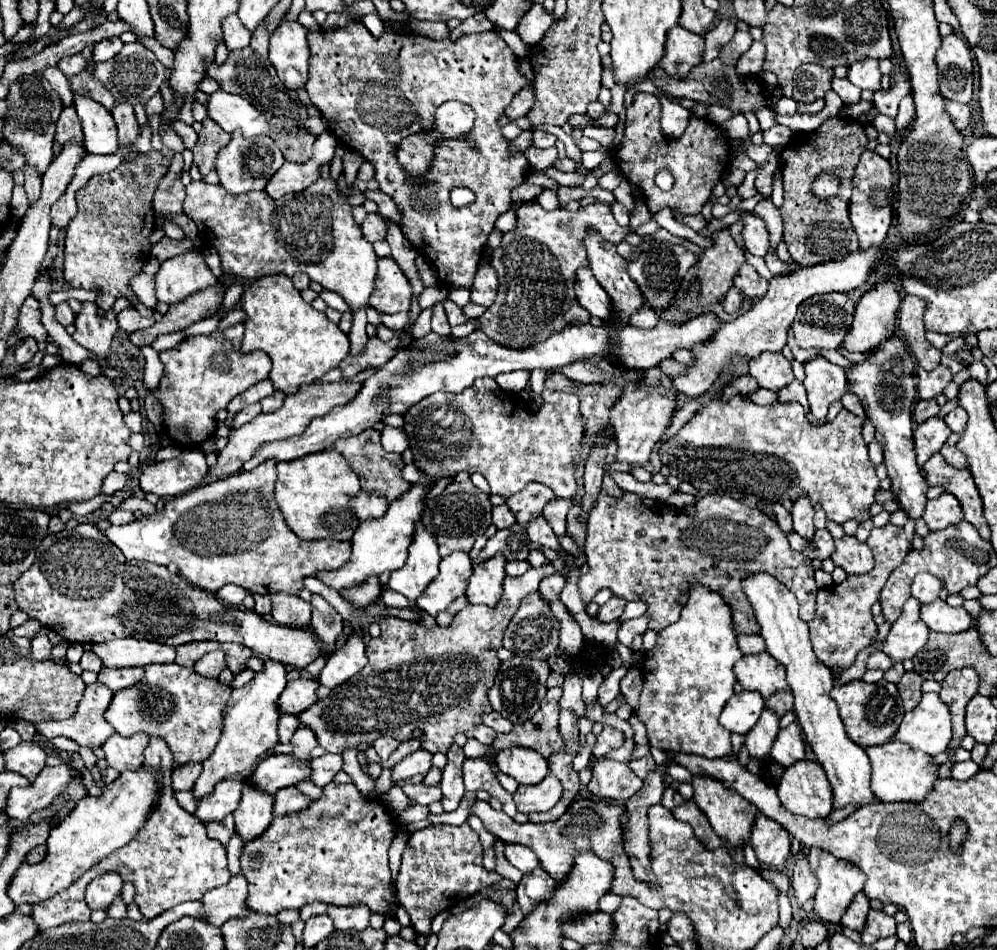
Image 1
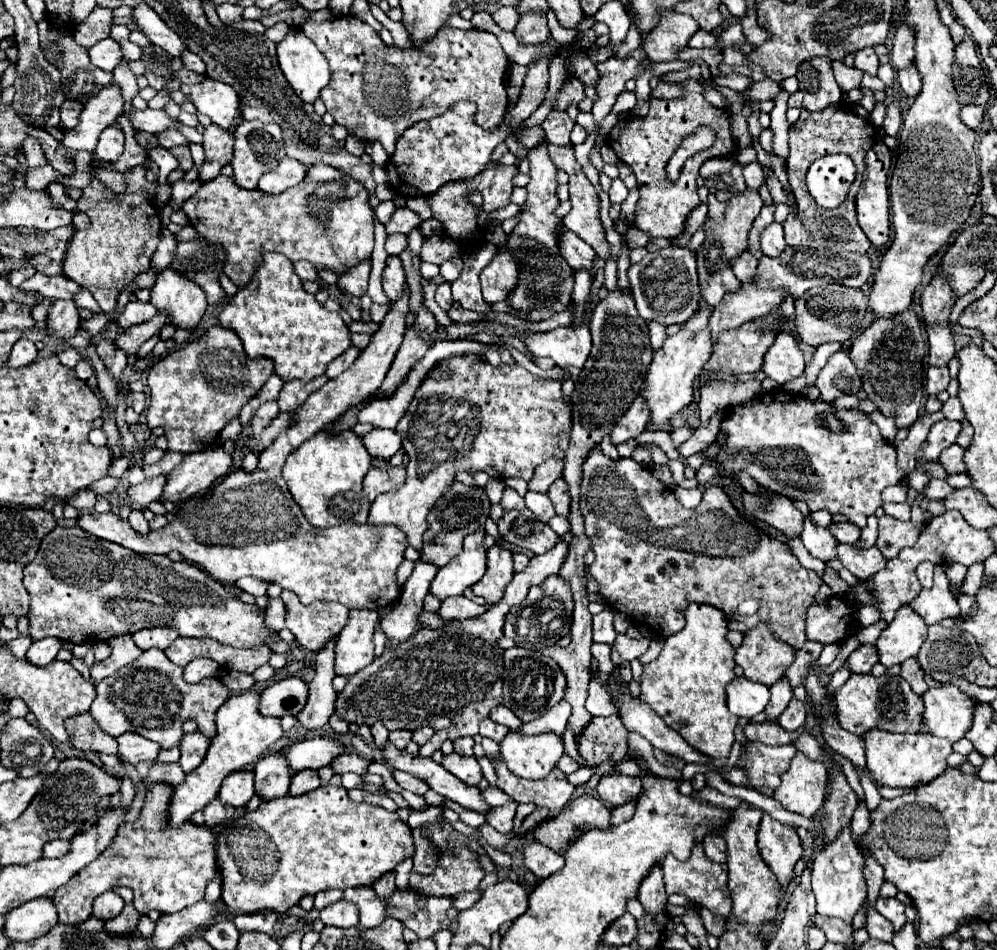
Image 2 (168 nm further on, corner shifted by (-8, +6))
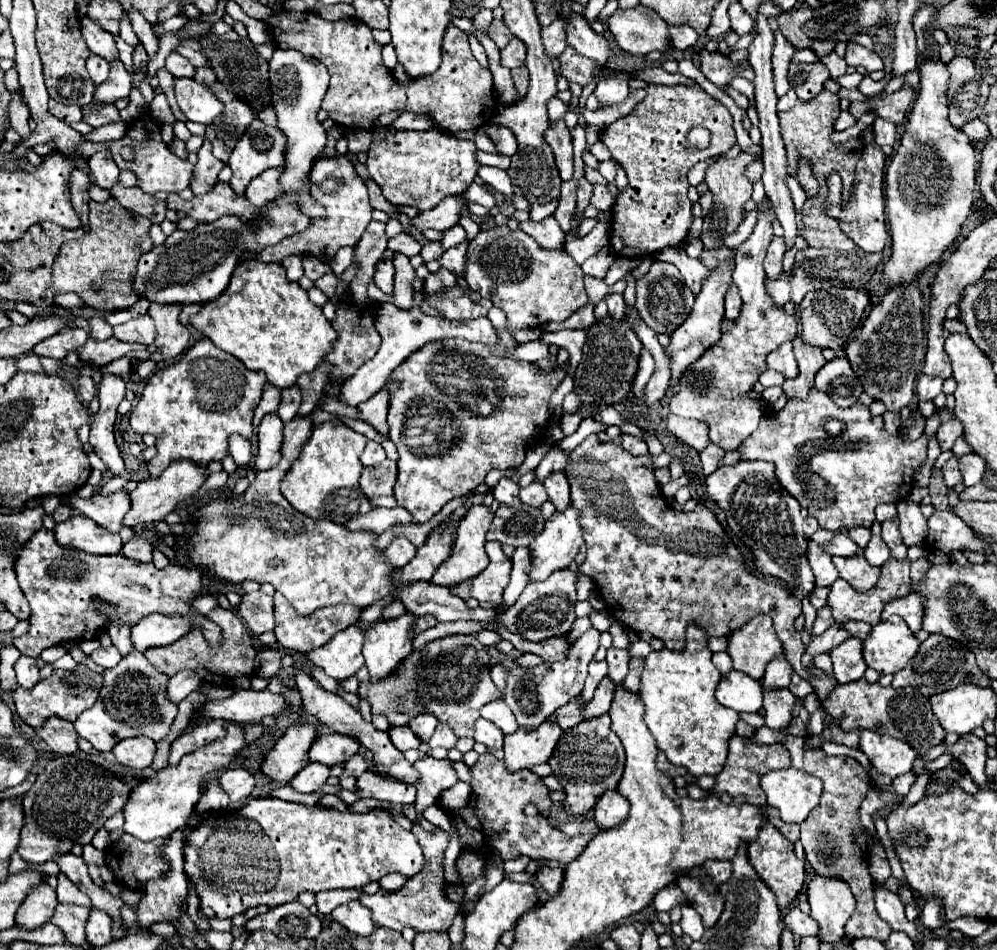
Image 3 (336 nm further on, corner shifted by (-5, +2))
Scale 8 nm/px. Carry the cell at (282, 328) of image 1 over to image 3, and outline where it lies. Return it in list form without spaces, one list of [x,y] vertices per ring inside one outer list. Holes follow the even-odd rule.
[[[261,260],[241,262],[231,276],[229,288],[217,300],[207,302],[199,314],[191,316],[191,324],[209,336],[217,348],[237,356],[249,370],[263,370],[267,380],[277,388],[295,386],[301,374],[313,372],[337,340],[337,332],[323,316],[323,310],[307,298],[307,292],[297,282],[287,280],[285,268],[281,268],[281,264],[265,264]]]

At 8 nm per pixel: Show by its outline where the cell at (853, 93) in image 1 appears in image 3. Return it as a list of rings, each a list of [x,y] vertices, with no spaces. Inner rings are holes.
[[[831,52],[829,56],[825,56],[825,60],[821,60],[821,62],[829,68],[831,78],[839,78],[839,76],[843,76],[843,74],[847,72],[847,64],[845,64],[845,60],[839,58],[835,52]]]

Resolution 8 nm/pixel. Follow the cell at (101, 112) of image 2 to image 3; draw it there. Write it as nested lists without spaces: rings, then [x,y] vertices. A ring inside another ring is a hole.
[[[115,62],[111,64],[109,78],[97,86],[93,108],[103,108],[105,104],[115,104],[121,98],[127,98],[131,92],[131,76],[127,74],[125,66]]]

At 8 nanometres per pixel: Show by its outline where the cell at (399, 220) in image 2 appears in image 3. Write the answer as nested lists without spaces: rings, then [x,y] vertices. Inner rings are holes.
[[[447,196],[433,210],[419,212],[419,216],[411,218],[411,226],[409,228],[417,230],[417,232],[425,232],[427,228],[447,230],[447,228],[451,228],[451,226],[457,224],[457,220],[461,216],[463,204],[465,204],[465,198]]]

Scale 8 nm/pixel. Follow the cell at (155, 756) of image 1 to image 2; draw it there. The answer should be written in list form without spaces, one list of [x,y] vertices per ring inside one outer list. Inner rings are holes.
[[[156,784],[146,792],[144,808],[134,824],[120,824],[116,838],[112,844],[98,856],[98,860],[90,862],[86,868],[82,868],[76,876],[70,878],[68,884],[56,890],[54,894],[54,906],[58,910],[58,922],[60,924],[82,924],[92,916],[92,902],[102,892],[110,890],[114,884],[126,886],[134,892],[134,908],[140,914],[148,914],[150,910],[158,910],[162,914],[180,912],[204,898],[206,884],[218,876],[216,870],[216,854],[214,854],[214,834],[206,826],[196,826],[192,822],[180,824],[180,828],[168,828],[164,824],[164,812],[168,810],[168,796],[172,792],[172,786],[168,784]]]

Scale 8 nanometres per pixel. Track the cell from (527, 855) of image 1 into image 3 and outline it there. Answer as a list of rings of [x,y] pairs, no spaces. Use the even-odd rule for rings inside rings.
[[[543,866],[543,868],[539,868],[537,874],[535,874],[535,882],[537,882],[549,896],[557,894],[561,880],[563,880],[563,870],[561,870],[561,868]]]

